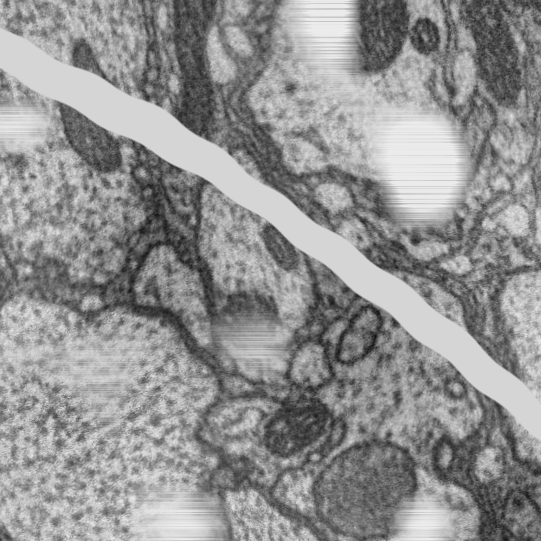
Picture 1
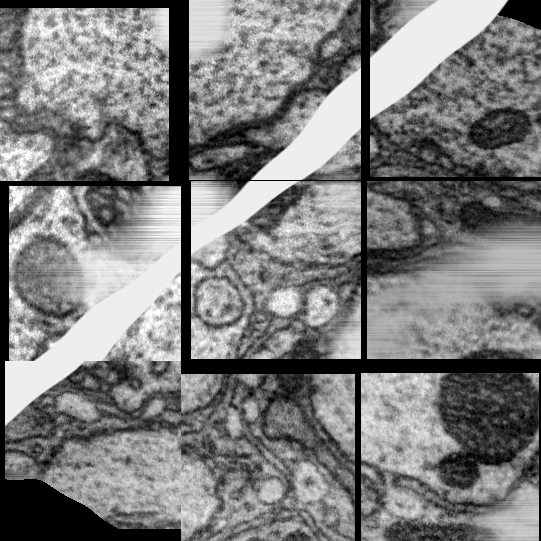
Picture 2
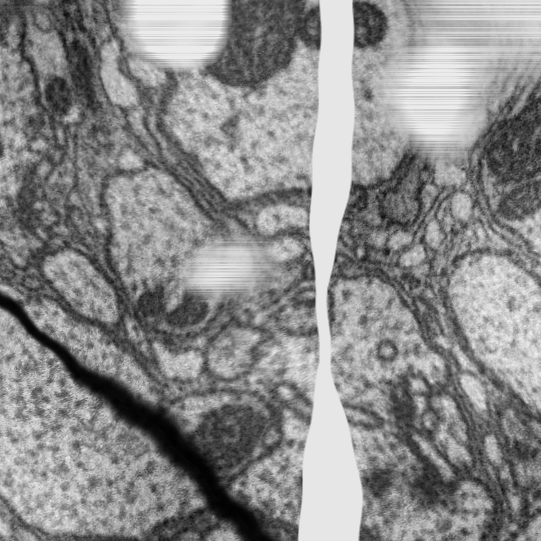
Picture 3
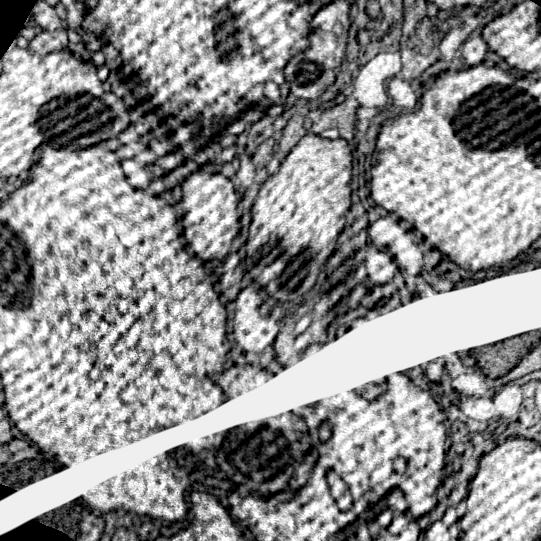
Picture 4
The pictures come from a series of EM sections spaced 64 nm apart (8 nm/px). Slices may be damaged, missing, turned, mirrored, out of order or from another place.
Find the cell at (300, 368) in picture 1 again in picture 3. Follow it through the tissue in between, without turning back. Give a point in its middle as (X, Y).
(231, 348)

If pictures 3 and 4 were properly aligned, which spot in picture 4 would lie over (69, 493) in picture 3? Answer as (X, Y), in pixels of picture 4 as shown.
(54, 414)

